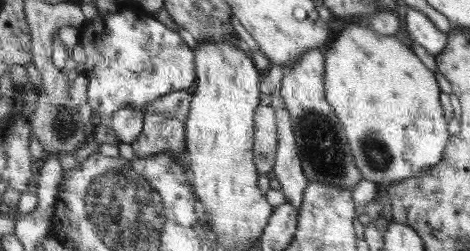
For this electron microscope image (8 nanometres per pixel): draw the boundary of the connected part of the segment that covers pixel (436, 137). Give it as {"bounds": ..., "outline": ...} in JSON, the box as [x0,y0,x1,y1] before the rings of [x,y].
{"bounds":[324,22,449,185],"outline":[[[349,22],[349,28],[342,30],[331,46],[324,48],[327,70],[324,74],[324,88],[329,88],[329,105],[336,112],[337,119],[345,132],[345,139],[353,154],[355,167],[366,180],[378,185],[399,183],[421,175],[443,159],[445,144],[449,139],[447,122],[439,104],[439,86],[429,68],[409,52],[399,39],[373,32],[368,23]]]}

